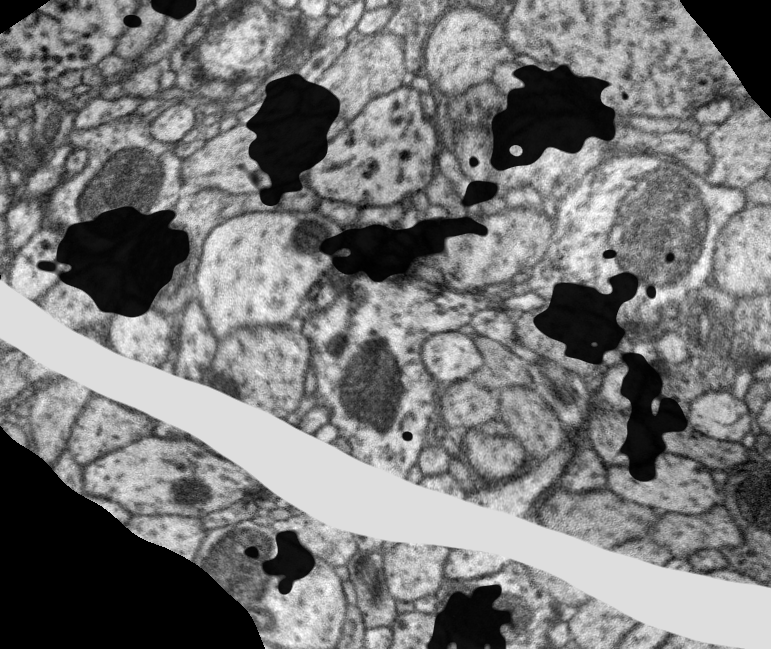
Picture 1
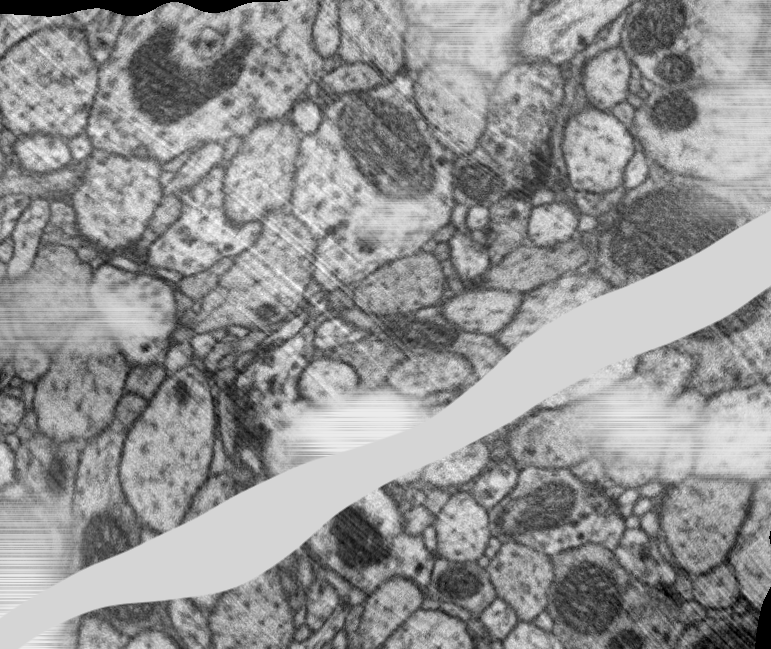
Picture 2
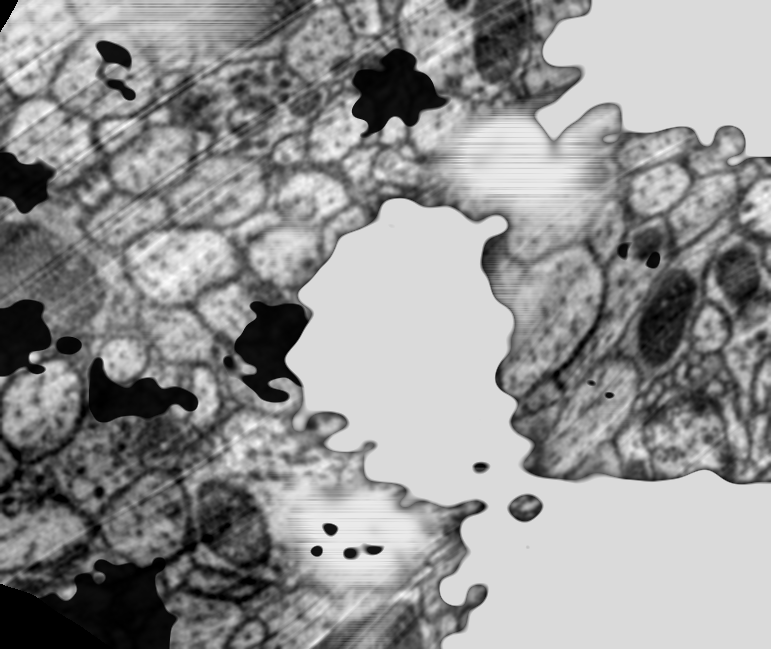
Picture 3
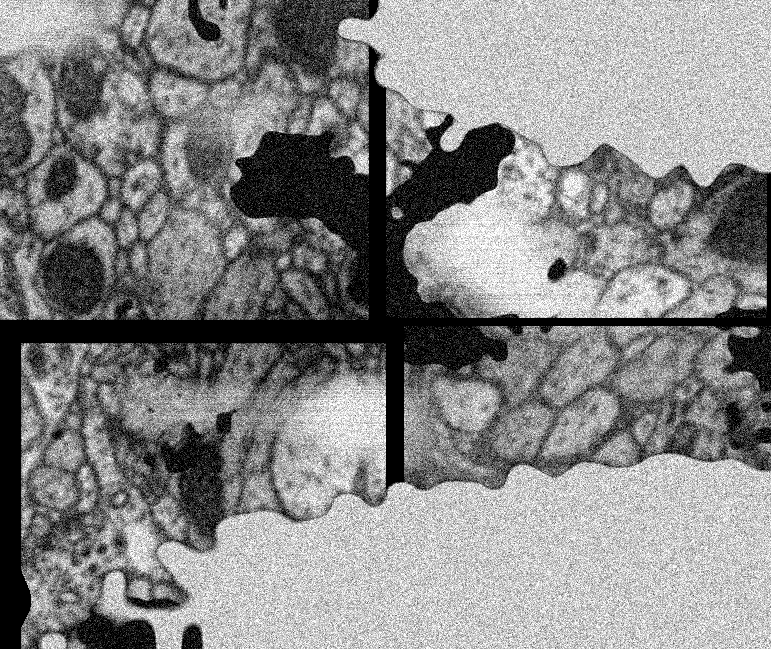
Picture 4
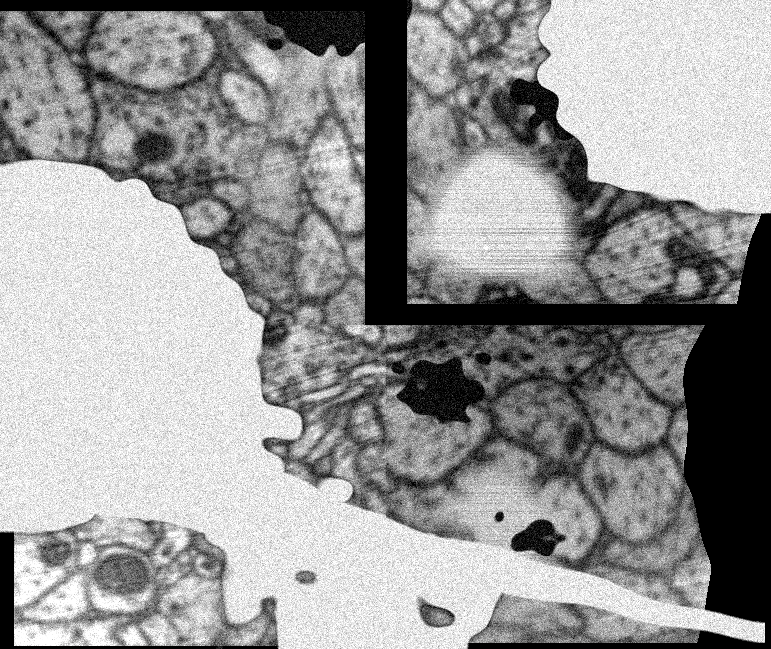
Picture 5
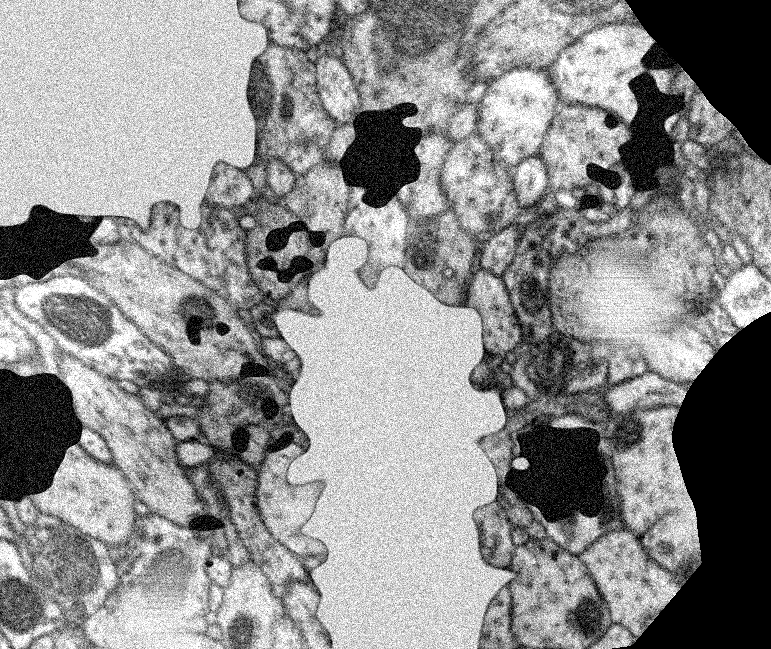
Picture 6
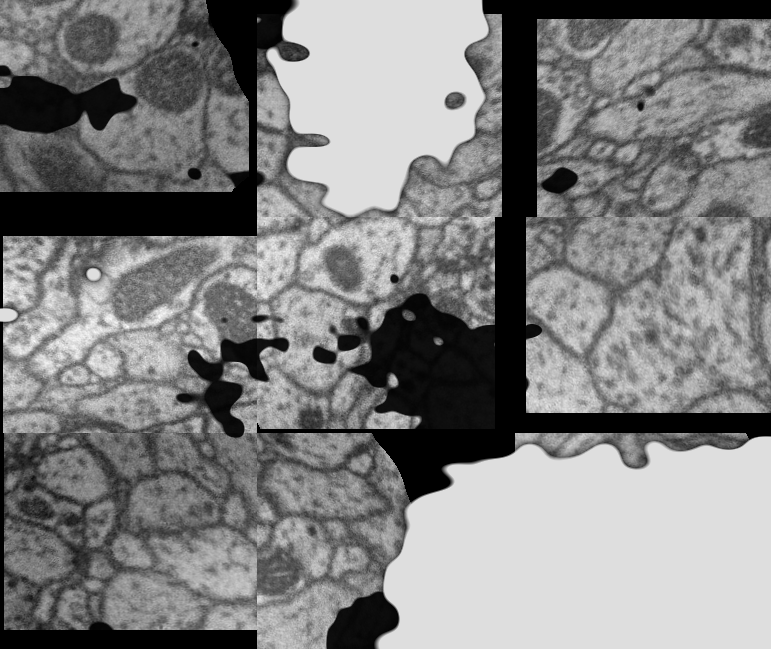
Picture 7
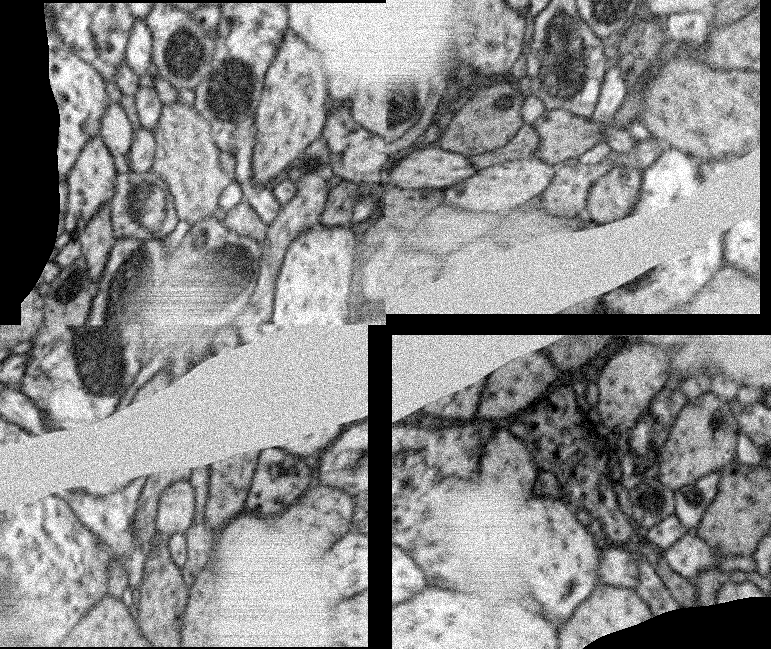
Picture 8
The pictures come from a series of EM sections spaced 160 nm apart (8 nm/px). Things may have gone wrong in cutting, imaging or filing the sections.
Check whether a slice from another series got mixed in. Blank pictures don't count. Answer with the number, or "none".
none

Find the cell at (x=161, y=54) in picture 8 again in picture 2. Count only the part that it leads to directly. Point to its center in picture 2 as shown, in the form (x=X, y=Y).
(x=27, y=232)

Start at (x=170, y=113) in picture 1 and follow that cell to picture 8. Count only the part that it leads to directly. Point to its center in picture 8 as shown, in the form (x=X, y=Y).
(x=174, y=514)

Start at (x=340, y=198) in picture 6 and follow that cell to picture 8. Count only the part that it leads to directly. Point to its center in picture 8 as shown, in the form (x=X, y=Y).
(x=523, y=145)

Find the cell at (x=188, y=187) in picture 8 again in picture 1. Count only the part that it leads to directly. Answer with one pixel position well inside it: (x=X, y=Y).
(x=355, y=76)

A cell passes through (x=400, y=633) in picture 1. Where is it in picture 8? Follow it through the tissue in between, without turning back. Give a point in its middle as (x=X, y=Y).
(x=705, y=436)

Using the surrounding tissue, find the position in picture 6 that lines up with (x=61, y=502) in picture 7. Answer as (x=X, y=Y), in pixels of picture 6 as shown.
(x=513, y=290)

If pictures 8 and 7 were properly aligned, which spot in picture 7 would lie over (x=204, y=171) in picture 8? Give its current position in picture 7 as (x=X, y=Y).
(x=651, y=43)

